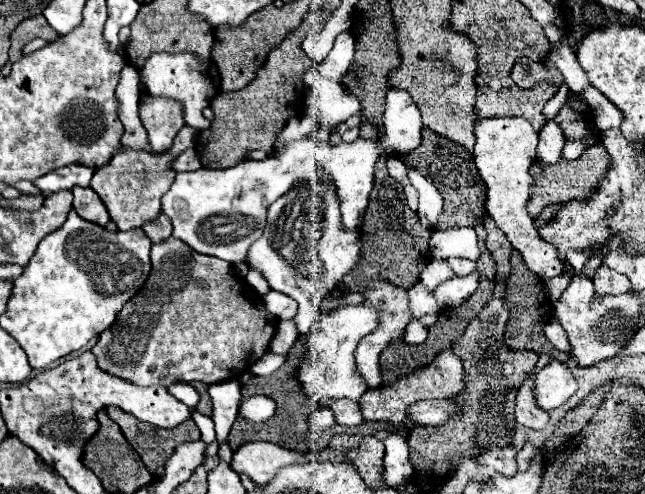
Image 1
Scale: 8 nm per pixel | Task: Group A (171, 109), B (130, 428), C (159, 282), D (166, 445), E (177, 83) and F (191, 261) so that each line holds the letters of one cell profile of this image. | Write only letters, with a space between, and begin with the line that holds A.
A
B D
C F
E

